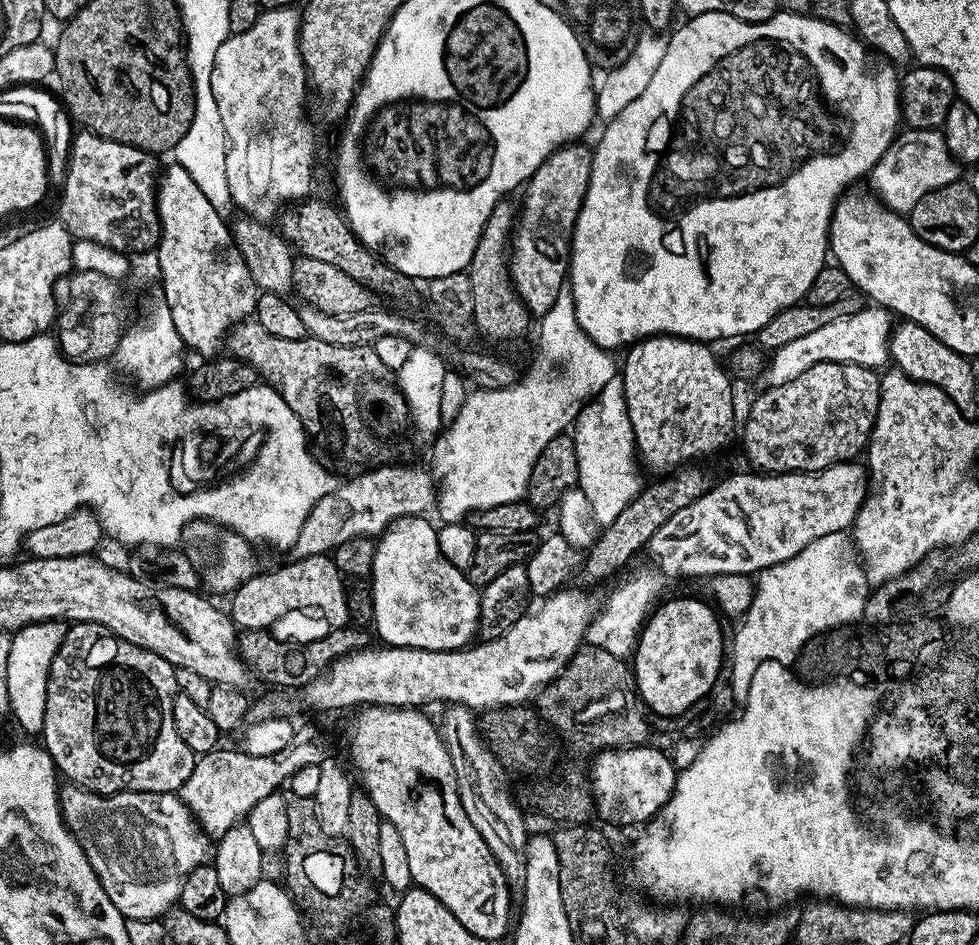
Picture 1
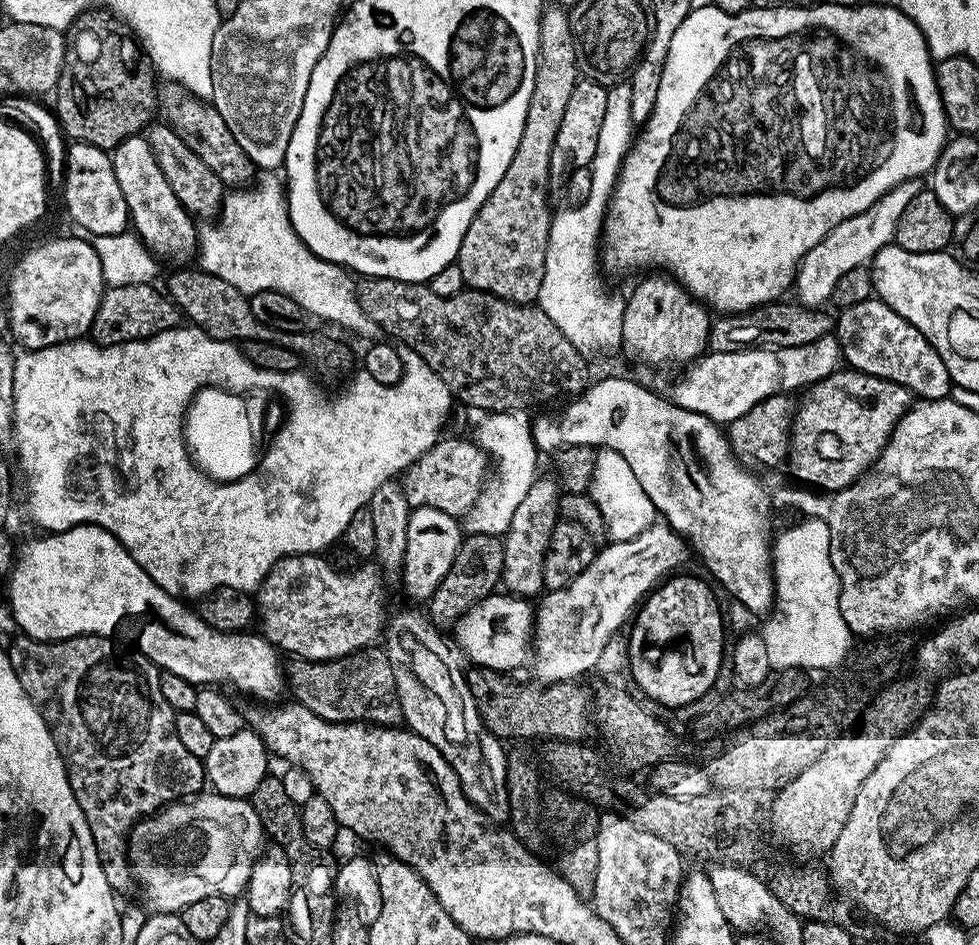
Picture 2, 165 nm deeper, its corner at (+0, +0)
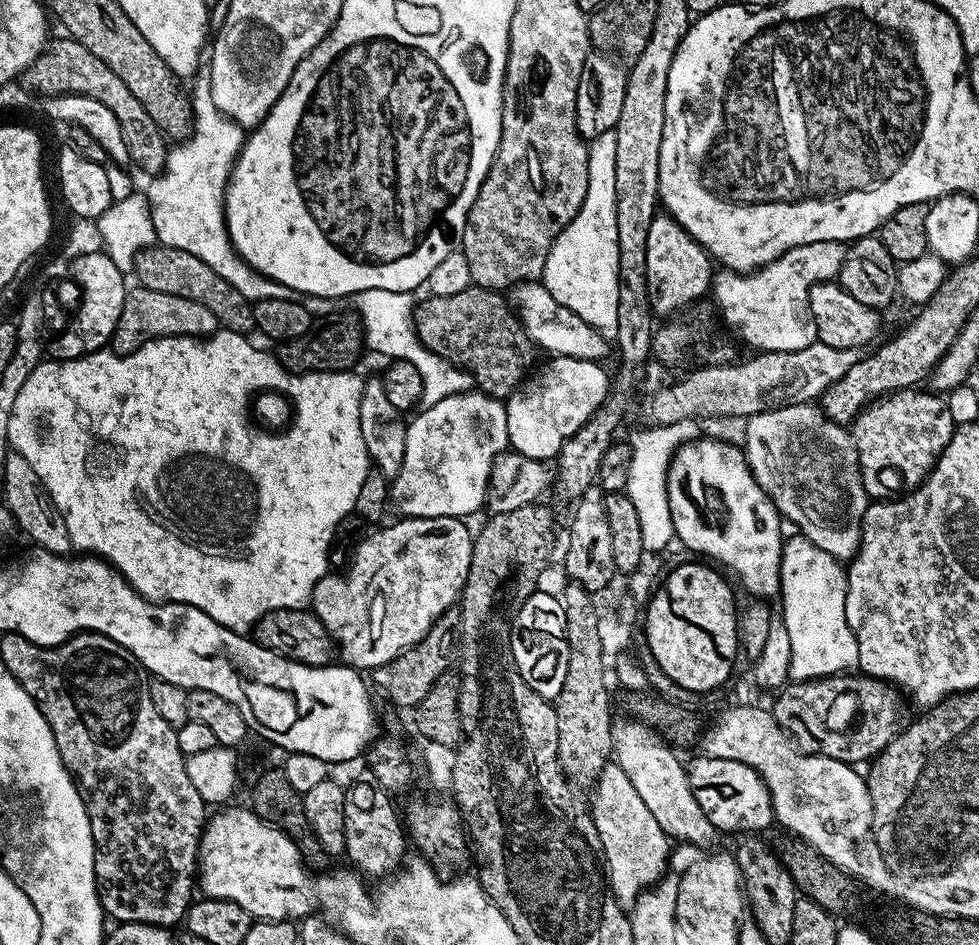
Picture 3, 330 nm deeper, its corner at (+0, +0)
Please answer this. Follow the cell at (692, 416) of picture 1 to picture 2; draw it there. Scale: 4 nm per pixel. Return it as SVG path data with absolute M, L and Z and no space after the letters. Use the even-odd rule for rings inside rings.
M648 274L644 281L633 290L629 296L626 296L624 300L624 321L622 322L622 344L626 349L629 348L634 355L640 360L649 360L652 364L680 364L679 366L687 366L705 355L706 349L708 348L708 332L712 329L713 317L710 315L709 309L705 305L701 304L700 301L694 299L686 291L683 286L679 284L676 280L672 279L671 276L667 274Z

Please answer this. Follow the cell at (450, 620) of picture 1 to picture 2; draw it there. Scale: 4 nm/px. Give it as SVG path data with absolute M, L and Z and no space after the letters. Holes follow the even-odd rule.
M493 594L486 597L482 602L478 602L464 617L456 621L454 633L456 640L464 647L466 655L472 659L473 665L489 668L495 672L505 674L515 673L515 668L520 668L524 663L529 663L530 657L534 652L534 633L536 630L536 612L531 599L511 594Z

